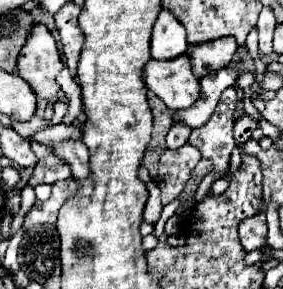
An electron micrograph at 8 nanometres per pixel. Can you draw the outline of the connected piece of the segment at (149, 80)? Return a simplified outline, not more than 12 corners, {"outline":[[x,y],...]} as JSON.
{"outline":[[188,56],[150,60],[152,90],[170,110],[200,98]]}

